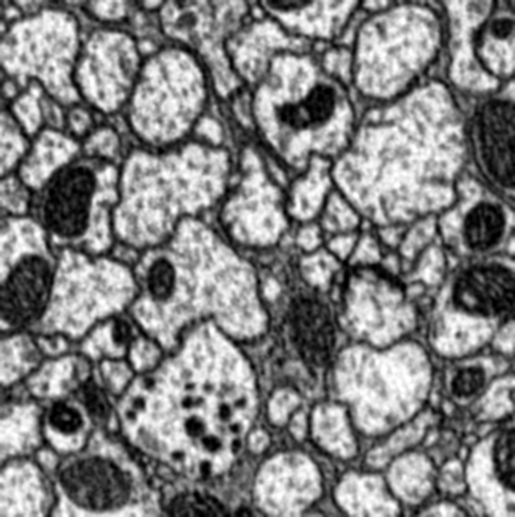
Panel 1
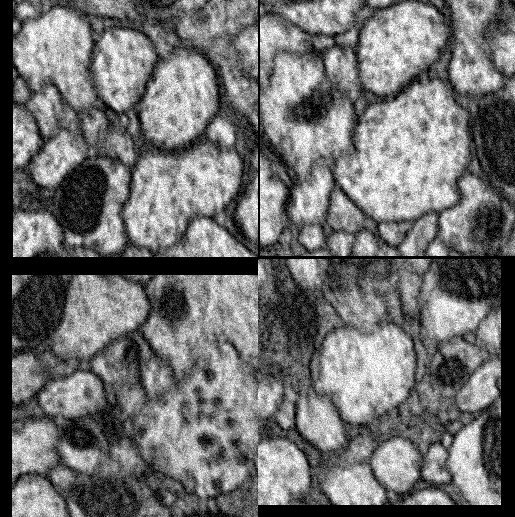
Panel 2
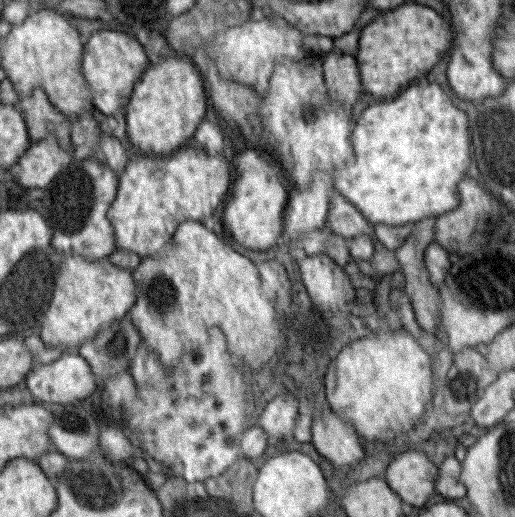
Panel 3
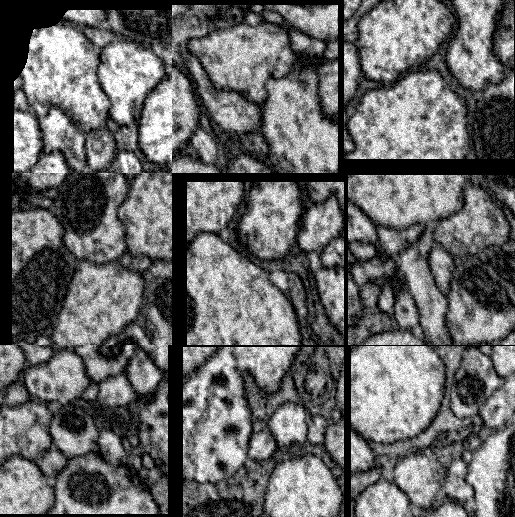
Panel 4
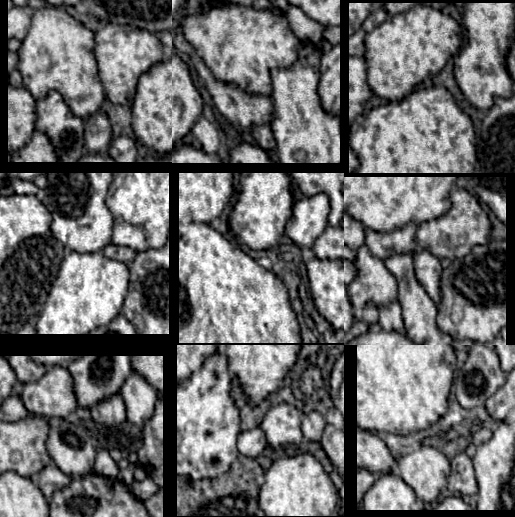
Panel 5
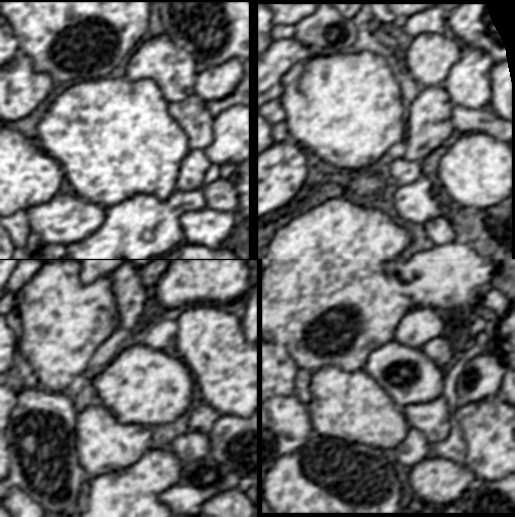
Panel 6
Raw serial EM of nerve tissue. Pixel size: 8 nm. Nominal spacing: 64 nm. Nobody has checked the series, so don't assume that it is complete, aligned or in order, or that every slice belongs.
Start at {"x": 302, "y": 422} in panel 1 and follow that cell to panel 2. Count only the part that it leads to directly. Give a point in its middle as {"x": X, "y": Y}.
{"x": 285, "y": 416}

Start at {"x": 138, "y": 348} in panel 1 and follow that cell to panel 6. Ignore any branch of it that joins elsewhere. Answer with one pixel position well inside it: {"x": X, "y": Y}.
{"x": 417, "y": 327}

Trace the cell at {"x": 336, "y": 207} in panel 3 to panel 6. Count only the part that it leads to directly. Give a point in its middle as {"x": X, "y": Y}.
{"x": 192, "y": 172}

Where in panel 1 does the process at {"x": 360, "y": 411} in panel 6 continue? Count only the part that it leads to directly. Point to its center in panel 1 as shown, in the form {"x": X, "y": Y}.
{"x": 85, "y": 290}

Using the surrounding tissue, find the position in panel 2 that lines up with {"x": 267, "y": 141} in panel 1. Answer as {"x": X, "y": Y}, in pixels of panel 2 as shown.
{"x": 269, "y": 138}

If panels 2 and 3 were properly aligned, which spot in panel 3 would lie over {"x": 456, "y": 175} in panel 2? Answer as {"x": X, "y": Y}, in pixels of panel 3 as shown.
{"x": 454, "y": 178}

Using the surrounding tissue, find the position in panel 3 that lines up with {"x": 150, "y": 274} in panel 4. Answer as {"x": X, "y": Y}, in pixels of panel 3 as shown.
{"x": 139, "y": 274}

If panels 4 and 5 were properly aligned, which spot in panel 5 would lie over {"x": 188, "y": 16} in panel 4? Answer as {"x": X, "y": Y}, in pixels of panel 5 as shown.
{"x": 190, "y": 2}

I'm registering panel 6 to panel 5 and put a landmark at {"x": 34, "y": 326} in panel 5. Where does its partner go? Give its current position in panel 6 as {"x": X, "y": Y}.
{"x": 391, "y": 449}

